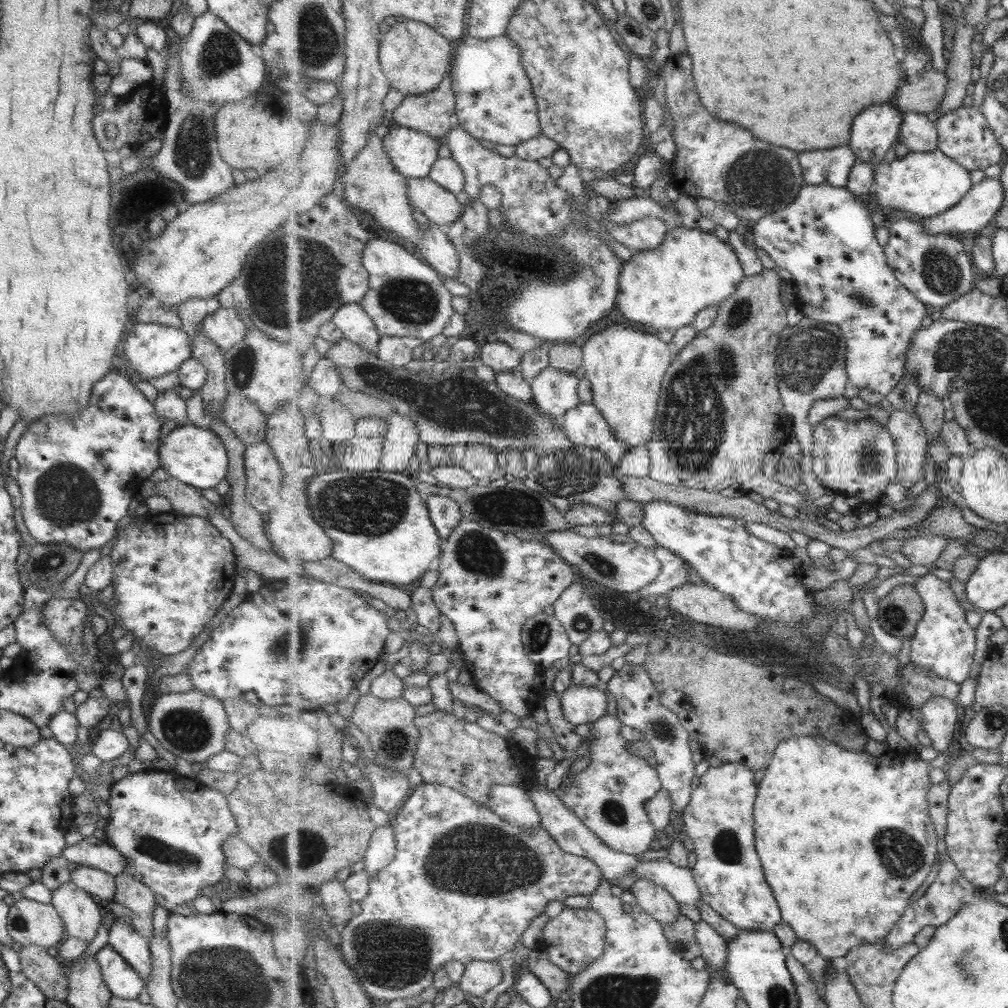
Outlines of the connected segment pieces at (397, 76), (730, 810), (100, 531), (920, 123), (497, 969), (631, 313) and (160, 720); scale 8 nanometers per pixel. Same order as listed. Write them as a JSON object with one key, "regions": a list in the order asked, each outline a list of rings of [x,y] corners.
{"regions":[[[[403,18],[382,35],[380,61],[393,89],[405,95],[423,95],[434,91],[444,81],[445,74],[452,67],[453,46],[438,29],[418,20]]],[[[723,763],[698,779],[692,800],[682,815],[683,832],[694,845],[693,876],[702,899],[740,930],[767,932],[783,922],[782,908],[766,881],[755,838],[754,806],[758,798],[755,774],[748,766]]],[[[112,371],[105,374],[99,382],[93,384],[87,404],[74,413],[63,414],[49,413],[43,415],[26,426],[21,436],[17,440],[14,454],[15,460],[18,462],[16,483],[20,488],[22,498],[20,512],[23,516],[23,522],[31,535],[31,538],[37,543],[58,542],[65,543],[70,547],[79,549],[82,553],[86,553],[91,549],[98,549],[107,541],[113,538],[116,532],[116,524],[126,515],[127,505],[133,498],[140,497],[139,490],[143,486],[143,482],[148,480],[148,476],[159,467],[158,442],[159,428],[164,420],[155,412],[151,402],[147,401],[143,394],[140,393],[133,384],[134,380],[128,376],[119,376],[113,374]]],[[[908,112],[905,114],[899,140],[915,152],[929,152],[938,148],[938,128],[926,114]]],[[[472,960],[458,985],[475,998],[483,997],[491,988],[503,982],[503,968],[499,960]]],[[[672,227],[663,245],[656,250],[641,251],[633,254],[629,262],[622,266],[618,279],[618,309],[629,322],[641,324],[646,329],[678,331],[691,325],[699,312],[711,306],[721,305],[739,291],[740,284],[746,279],[743,264],[737,251],[729,242],[721,242],[715,234],[703,232],[699,228]]],[[[191,689],[187,692],[162,694],[151,701],[151,712],[146,730],[153,734],[163,749],[188,763],[203,765],[213,754],[224,750],[225,734],[229,732],[227,716],[218,698],[207,696],[204,692]]]]}

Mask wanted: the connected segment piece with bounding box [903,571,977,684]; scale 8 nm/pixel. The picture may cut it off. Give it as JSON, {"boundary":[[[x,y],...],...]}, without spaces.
{"boundary":[[[927,572],[913,586],[926,604],[926,611],[919,621],[917,632],[910,641],[910,655],[903,658],[904,666],[915,663],[916,667],[931,669],[944,679],[963,684],[969,680],[971,666],[975,662],[977,638],[975,628],[967,624],[965,608],[959,604],[959,596],[949,582]]]}

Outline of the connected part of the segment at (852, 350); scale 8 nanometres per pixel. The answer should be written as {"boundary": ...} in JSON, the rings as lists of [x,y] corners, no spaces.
{"boundary":[[[827,183],[806,184],[793,202],[790,202],[783,209],[765,214],[759,222],[756,222],[753,225],[753,233],[756,246],[766,251],[777,268],[785,269],[792,275],[791,280],[799,287],[799,298],[795,299],[794,303],[803,316],[813,320],[820,320],[821,322],[836,324],[841,330],[844,330],[843,336],[847,339],[848,366],[846,370],[849,373],[850,384],[859,388],[869,388],[869,390],[880,392],[887,397],[906,374],[907,351],[910,350],[911,343],[914,342],[916,332],[923,326],[923,318],[927,316],[927,304],[919,300],[918,297],[910,292],[906,285],[895,277],[894,269],[891,268],[885,254],[885,248],[878,242],[875,222],[871,218],[871,210],[867,208],[864,198],[855,195],[847,187],[837,187]]]}

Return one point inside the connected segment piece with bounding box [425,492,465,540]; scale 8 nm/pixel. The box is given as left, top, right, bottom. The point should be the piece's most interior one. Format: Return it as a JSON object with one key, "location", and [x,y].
{"location":[446,514]}

